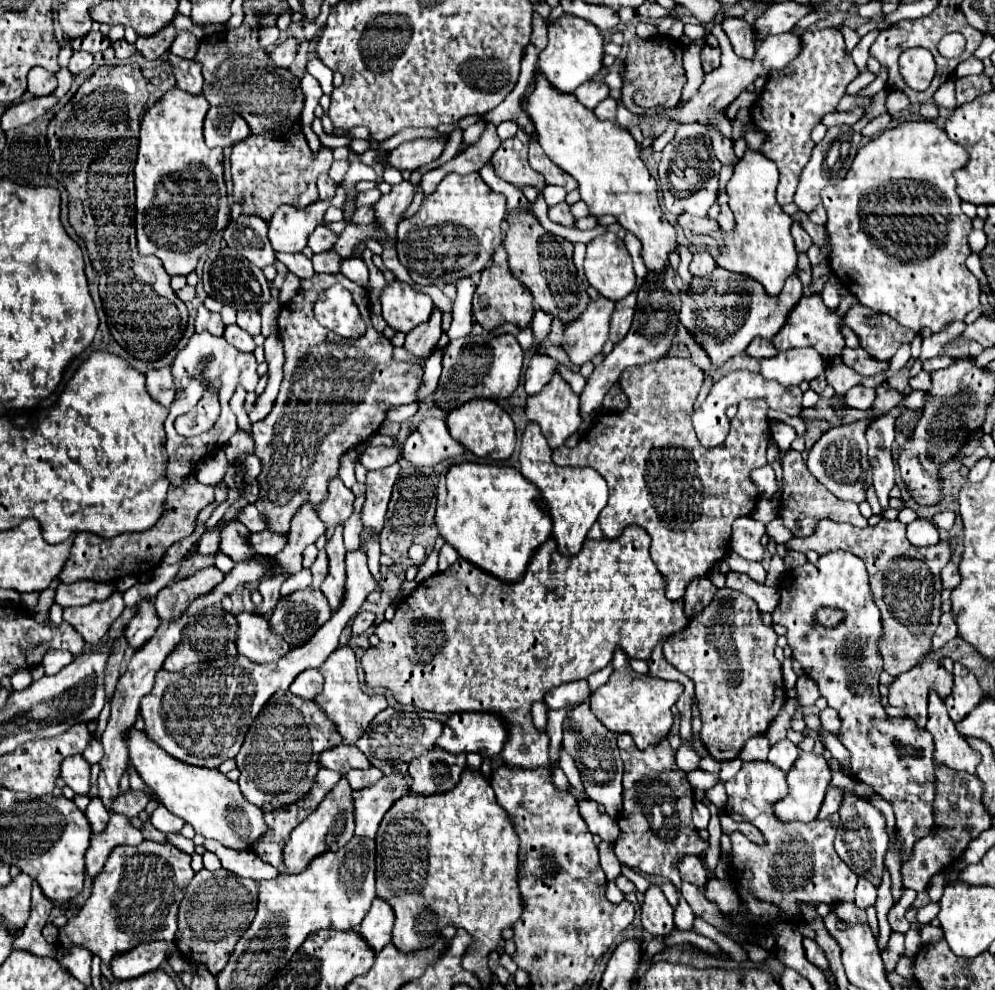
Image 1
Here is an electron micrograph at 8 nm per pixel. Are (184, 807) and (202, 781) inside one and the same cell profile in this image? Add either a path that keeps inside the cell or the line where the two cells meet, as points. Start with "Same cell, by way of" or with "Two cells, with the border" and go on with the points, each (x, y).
Same cell, by way of (189, 794)

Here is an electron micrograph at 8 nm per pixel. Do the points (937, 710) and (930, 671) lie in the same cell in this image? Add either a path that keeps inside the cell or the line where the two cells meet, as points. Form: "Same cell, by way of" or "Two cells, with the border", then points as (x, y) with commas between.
Two cells, with the border (925, 729), (928, 720), (929, 694), (932, 691), (935, 691), (937, 693), (937, 696), (939, 696), (940, 699), (943, 699), (945, 701)

